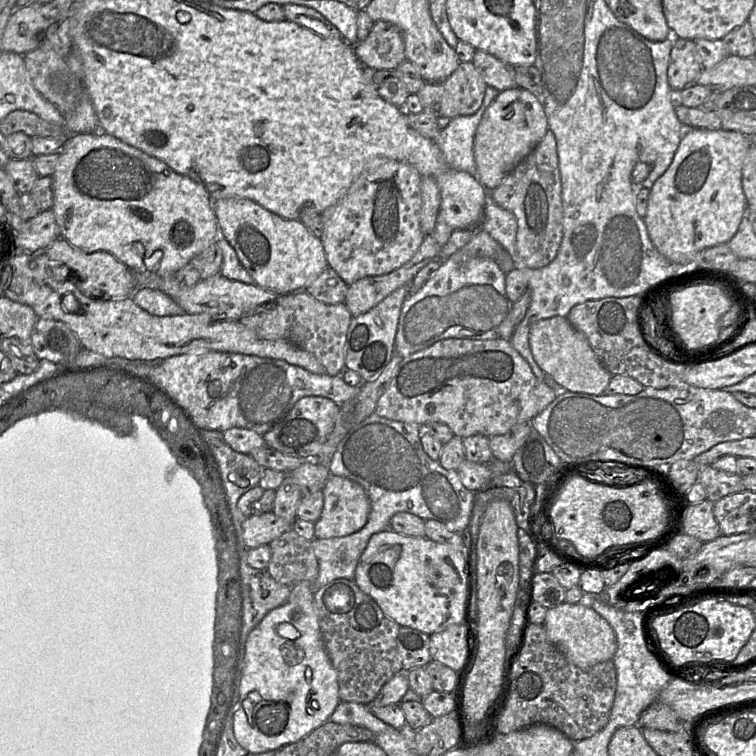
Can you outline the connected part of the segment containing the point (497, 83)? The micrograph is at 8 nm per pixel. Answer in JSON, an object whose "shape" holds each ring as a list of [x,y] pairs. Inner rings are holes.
{"shape":[[[476,50],[472,64],[487,86],[491,86],[499,92],[517,87],[515,67],[504,63],[495,56]]]}

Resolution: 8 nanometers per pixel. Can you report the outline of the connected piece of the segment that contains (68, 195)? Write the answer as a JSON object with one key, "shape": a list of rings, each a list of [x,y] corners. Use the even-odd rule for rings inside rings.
{"shape":[[[96,131],[69,135],[68,140],[59,150],[59,157],[52,175],[52,180],[53,206],[51,209],[54,212],[56,223],[60,229],[60,237],[85,253],[107,251],[133,272],[148,271],[160,276],[172,276],[179,269],[188,265],[193,257],[203,252],[212,242],[217,241],[219,237],[218,221],[212,208],[213,201],[200,184],[188,176],[175,172],[163,161],[105,132]]]}

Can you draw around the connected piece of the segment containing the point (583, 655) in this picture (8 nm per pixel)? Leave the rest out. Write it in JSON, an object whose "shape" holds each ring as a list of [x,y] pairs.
{"shape":[[[564,602],[548,608],[543,626],[548,639],[578,668],[590,669],[612,660],[616,653],[617,639],[613,629],[587,602]]]}

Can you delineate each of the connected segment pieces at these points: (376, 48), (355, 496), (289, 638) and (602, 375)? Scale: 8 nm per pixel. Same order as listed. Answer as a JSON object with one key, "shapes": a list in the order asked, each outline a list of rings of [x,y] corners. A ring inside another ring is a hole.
{"shapes":[[[[386,21],[375,22],[367,38],[352,47],[363,66],[376,70],[395,70],[406,60],[401,30]]],[[[330,475],[323,488],[323,499],[321,516],[314,523],[316,539],[345,537],[367,523],[370,501],[360,484]]],[[[301,581],[291,586],[287,602],[270,611],[247,638],[240,697],[233,714],[233,730],[238,743],[251,754],[276,751],[302,740],[326,723],[341,701],[337,673],[320,632],[312,584]]],[[[552,317],[536,322],[529,333],[529,345],[540,369],[569,392],[601,395],[612,375],[601,364],[587,338],[574,329],[565,317]]]]}

